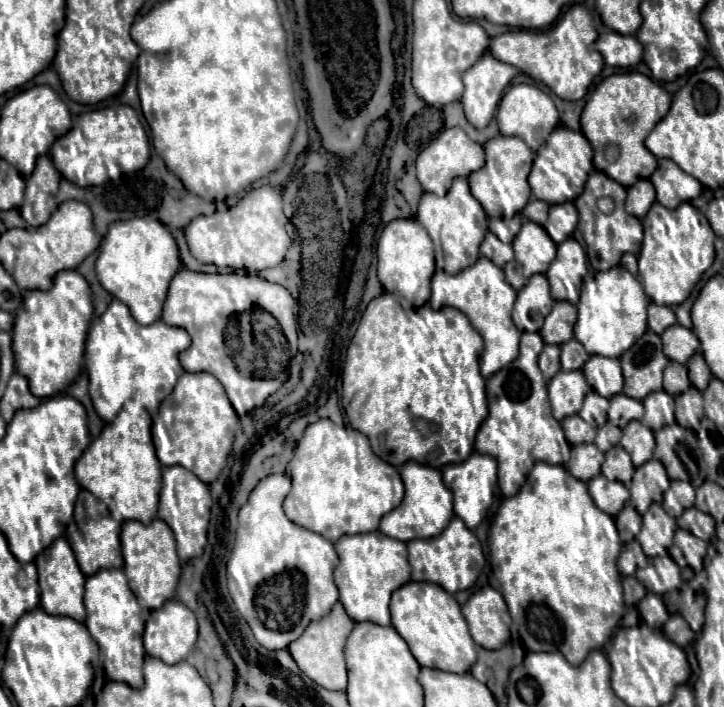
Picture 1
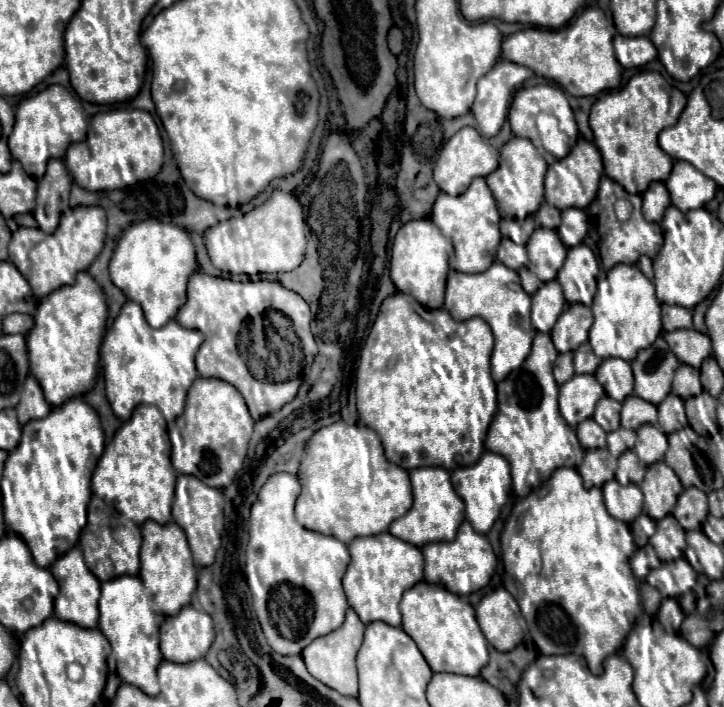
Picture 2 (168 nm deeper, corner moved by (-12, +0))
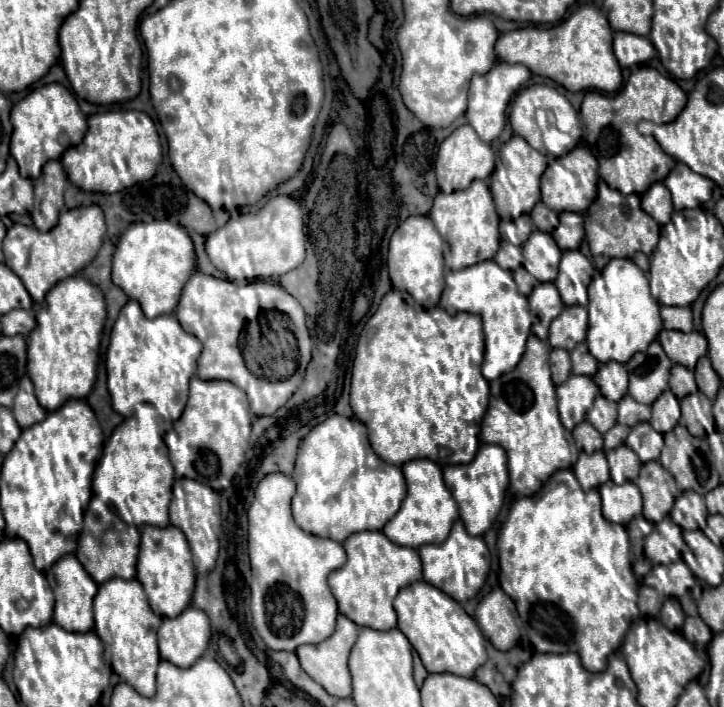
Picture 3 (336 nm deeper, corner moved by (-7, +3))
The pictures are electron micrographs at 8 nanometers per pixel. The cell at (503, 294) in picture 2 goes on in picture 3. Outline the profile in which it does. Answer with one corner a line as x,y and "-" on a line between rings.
483,261
477,265
469,265
467,269
449,271
445,275
445,289
439,305
451,315
461,311
481,315
485,327
483,377
487,381
509,373
519,363
519,357
523,355
527,337
531,333
531,313
527,309
527,297
517,291
513,271
499,267
495,261

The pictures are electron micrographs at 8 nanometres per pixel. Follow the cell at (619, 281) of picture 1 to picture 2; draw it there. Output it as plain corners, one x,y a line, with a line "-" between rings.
618,264
608,272
608,284
612,292
612,308
604,310
590,328
590,346
600,358
622,358
632,362
638,350
648,348
662,332
660,302
654,296
654,284
640,272
636,264

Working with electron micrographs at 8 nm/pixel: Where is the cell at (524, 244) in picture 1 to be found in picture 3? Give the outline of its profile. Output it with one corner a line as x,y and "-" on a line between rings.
533,231
521,249
523,249
523,259
525,259
523,265
537,281
541,283
555,281
561,249
555,245
549,233

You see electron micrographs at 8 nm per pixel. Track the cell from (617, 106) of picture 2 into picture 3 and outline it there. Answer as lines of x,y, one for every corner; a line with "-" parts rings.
650,66
632,67
631,77
613,95
599,91
585,93
581,103
581,119
585,125
585,141
599,161
599,176
611,189
619,189
623,195
643,195
655,181
663,181
675,167
675,159
659,147
653,135
645,137
637,131
639,121
651,121
657,125
673,121
685,107
687,93
669,77
663,77

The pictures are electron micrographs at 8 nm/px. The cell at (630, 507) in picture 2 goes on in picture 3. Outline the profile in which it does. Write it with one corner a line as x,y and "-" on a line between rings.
607,481
599,487
603,501
603,517
611,523
627,525
633,517
641,515
641,493
635,483
627,481
627,485
615,485

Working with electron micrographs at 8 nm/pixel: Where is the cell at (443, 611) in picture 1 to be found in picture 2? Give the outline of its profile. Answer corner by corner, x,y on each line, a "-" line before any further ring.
418,582
400,600
402,630
418,644
426,662
434,672
454,672
466,676
478,676
488,664
488,640
484,638
476,620
474,608
462,596
440,588
440,584

